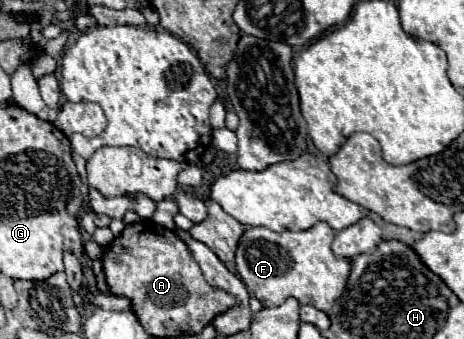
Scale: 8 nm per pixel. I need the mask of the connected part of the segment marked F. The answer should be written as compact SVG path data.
M316 223L306 231L274 233L266 227L250 227L240 237L236 249L236 271L248 291L262 307L278 307L284 299L294 297L300 305L312 305L328 313L342 295L350 275L350 261L338 261L330 249L334 231L326 223Z

